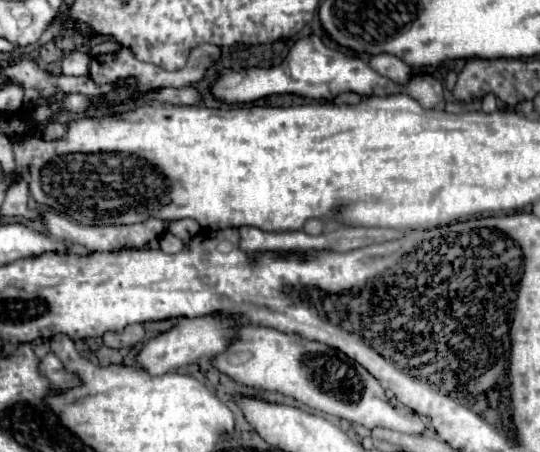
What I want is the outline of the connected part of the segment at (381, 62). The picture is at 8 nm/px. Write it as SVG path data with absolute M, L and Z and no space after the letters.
M374 55L370 57L370 67L380 75L388 77L390 81L394 81L396 85L406 85L412 77L410 67L394 55Z

